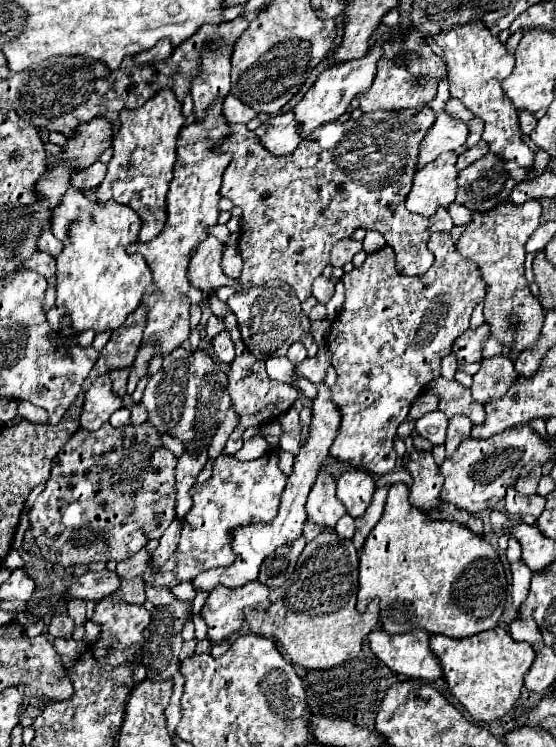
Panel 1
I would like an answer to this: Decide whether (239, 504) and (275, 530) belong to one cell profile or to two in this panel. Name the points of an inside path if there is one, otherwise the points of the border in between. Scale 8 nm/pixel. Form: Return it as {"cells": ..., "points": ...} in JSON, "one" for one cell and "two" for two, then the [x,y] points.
{"cells":"two","points":[[233,549],[232,533],[234,529],[246,528],[251,524],[266,524],[273,521],[278,514],[281,496],[285,489]]}

